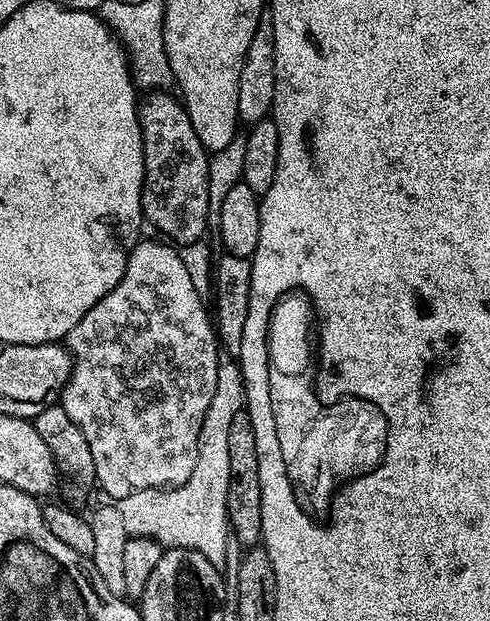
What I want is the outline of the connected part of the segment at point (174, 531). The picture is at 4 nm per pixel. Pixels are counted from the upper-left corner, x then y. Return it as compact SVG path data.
M220 359L217 366L217 390L213 390L213 402L209 402L209 410L205 414L205 422L201 422L201 438L197 466L193 466L193 474L184 484L175 488L146 488L122 497L117 507L121 510L121 519L125 521L128 537L148 536L162 544L164 549L192 548L194 552L205 554L209 562L217 566L227 563L227 546L229 543L229 525L227 522L227 491L229 490L229 425L241 410L241 377L238 359Z

